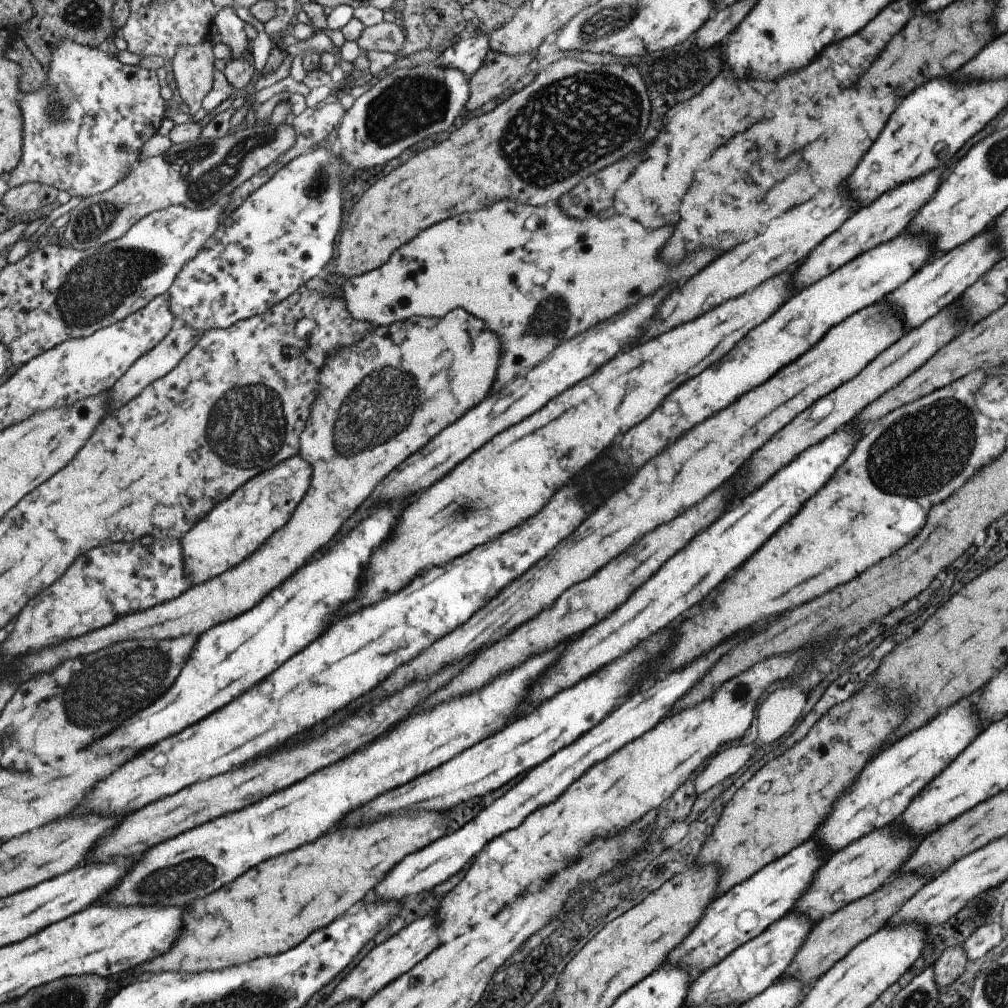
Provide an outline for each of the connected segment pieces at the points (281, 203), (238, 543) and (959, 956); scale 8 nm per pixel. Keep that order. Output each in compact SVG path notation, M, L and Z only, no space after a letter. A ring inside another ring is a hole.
M319 147L286 163L268 182L250 194L217 226L205 247L182 267L166 293L169 294L170 312L186 326L200 334L230 328L242 319L264 314L294 292L304 289L310 278L326 273L342 224L342 160L335 156L333 149Z
M294 455L261 472L213 509L180 538L185 575L192 586L205 583L238 566L258 550L292 516L307 494L313 468L303 458Z
M954 946L954 948L944 950L933 966L936 988L941 992L942 988L951 985L965 971L966 962L969 960L964 954L963 946Z

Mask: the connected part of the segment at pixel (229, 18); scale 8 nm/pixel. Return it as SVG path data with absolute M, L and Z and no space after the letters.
M224 7L218 9L213 22L218 29L220 40L231 48L231 58L240 58L250 52L250 42L244 32L245 22L242 21L235 9Z

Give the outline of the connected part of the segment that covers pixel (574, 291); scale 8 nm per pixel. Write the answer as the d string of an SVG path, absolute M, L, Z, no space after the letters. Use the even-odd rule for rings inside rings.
M504 199L486 210L462 213L452 220L428 227L395 250L386 264L363 275L347 278L340 292L352 318L378 327L387 327L410 317L442 318L450 312L450 304L456 304L458 308L462 306L472 316L484 320L486 328L501 340L501 362L490 396L538 366L560 342L614 318L661 288L688 282L716 256L714 250L704 250L685 257L679 265L669 267L661 261L659 254L674 228L645 229L642 223L618 213L604 220L591 216L579 221L568 216L557 202L533 207ZM530 218L536 222L534 228L526 226Z

